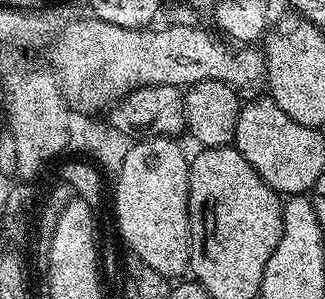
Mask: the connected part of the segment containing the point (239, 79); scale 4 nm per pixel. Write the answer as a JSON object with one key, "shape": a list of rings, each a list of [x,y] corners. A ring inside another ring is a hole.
{"shape":[[[87,18],[73,28],[65,27],[64,44],[59,45],[60,66],[65,71],[65,83],[68,84],[68,96],[80,114],[98,114],[116,104],[124,96],[140,87],[165,84],[183,89],[202,82],[217,80],[231,84],[237,90],[244,90],[247,84],[256,84],[265,79],[264,53],[256,46],[233,46],[219,35],[211,36],[204,28],[195,28],[192,24],[172,24],[169,28],[123,28],[114,26],[105,20]]]}

